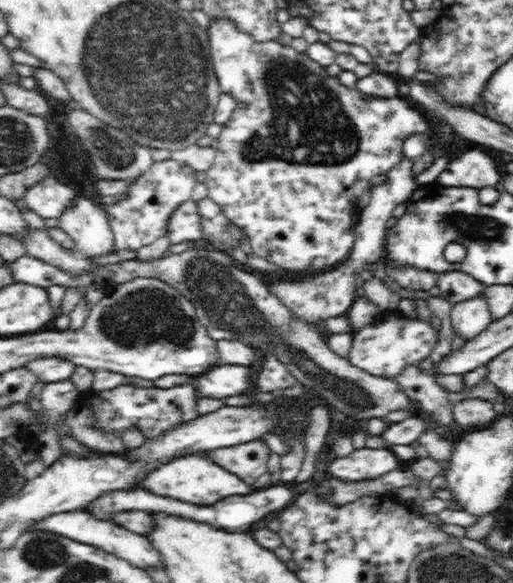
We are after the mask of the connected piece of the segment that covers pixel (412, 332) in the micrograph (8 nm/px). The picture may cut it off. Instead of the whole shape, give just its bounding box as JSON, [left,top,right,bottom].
[347,318,441,379]

